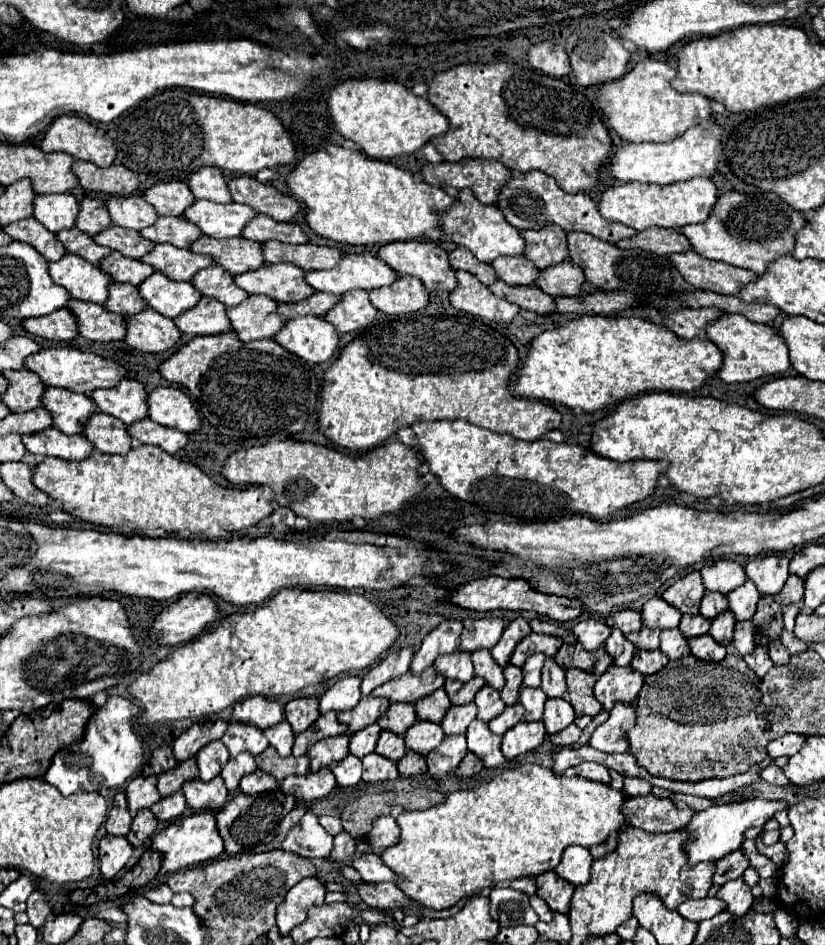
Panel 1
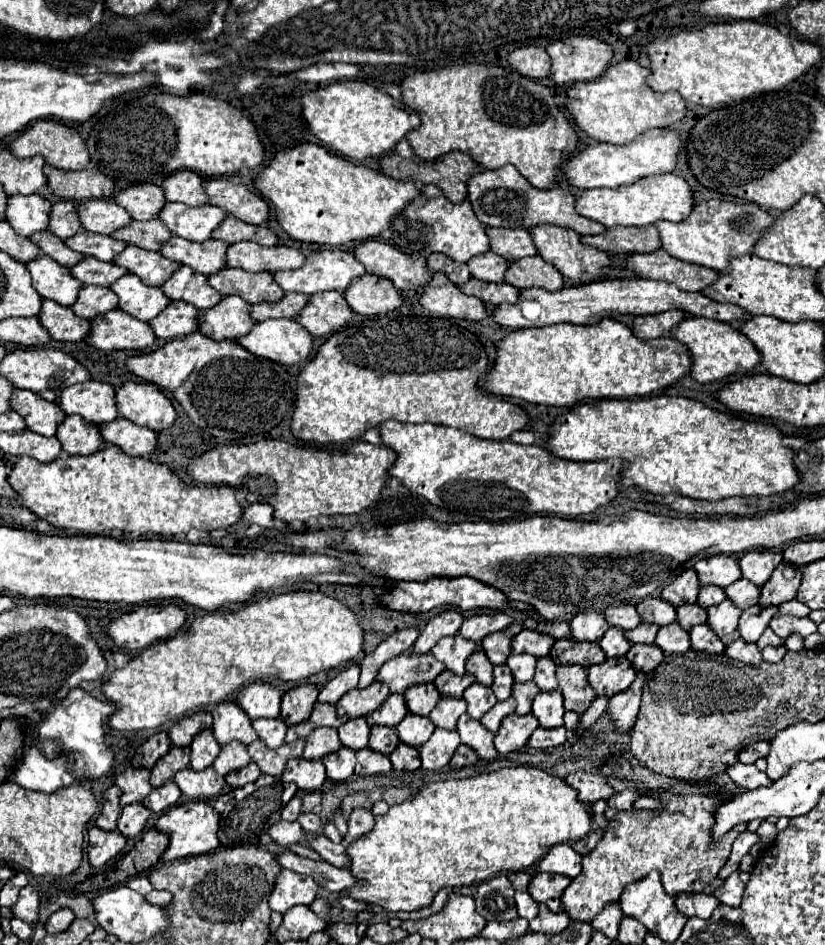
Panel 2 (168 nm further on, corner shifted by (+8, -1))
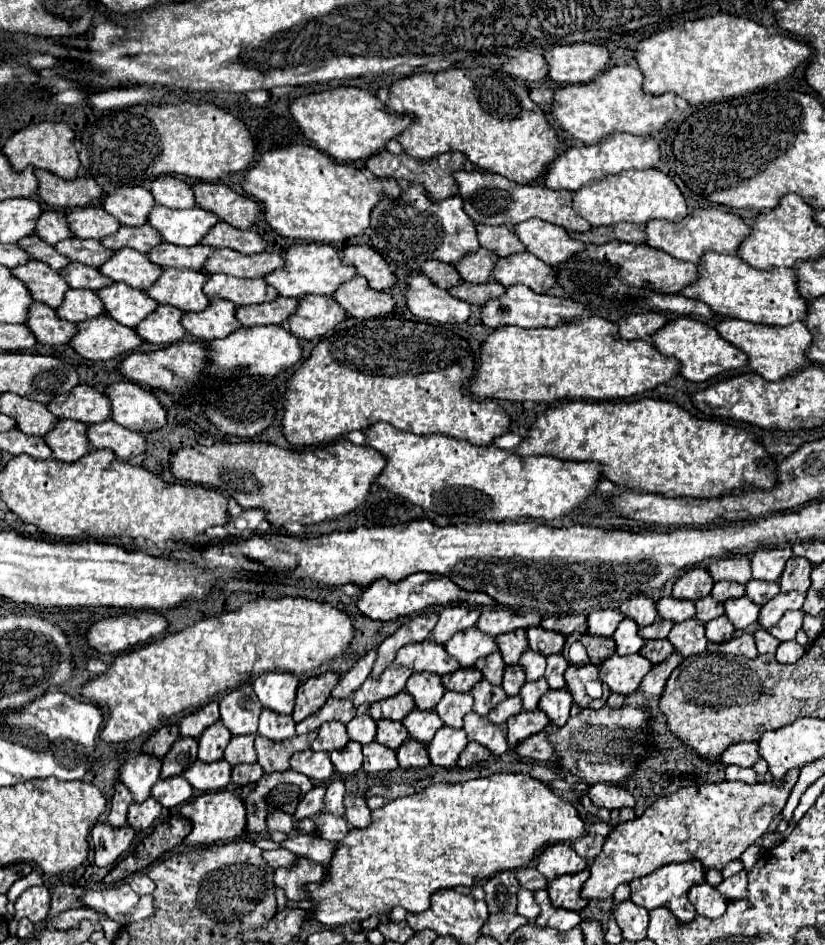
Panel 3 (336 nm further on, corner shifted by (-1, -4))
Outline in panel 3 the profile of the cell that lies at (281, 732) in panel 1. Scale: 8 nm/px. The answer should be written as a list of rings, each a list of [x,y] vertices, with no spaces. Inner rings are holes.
[[[262,710],[260,714],[260,726],[258,726],[258,734],[270,738],[270,740],[276,740],[276,742],[282,742],[282,740],[288,740],[292,738],[296,732],[294,732],[294,720],[292,716],[278,716],[276,712],[266,712]]]

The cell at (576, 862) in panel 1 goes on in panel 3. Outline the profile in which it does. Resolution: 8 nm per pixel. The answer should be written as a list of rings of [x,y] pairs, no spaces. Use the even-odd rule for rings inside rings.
[[[568,842],[548,846],[538,858],[538,872],[544,874],[548,880],[554,880],[562,874],[582,872],[584,868],[588,868],[588,862],[582,860],[582,856],[578,856]]]

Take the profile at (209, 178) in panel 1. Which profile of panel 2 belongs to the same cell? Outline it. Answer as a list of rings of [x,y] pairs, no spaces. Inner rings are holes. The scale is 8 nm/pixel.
[[[177,171],[161,183],[167,201],[185,203],[189,207],[197,207],[207,203],[203,191],[203,179],[193,171]]]

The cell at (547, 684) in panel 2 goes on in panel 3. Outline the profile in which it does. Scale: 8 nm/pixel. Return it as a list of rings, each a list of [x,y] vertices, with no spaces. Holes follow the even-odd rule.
[[[554,654],[548,658],[548,668],[544,672],[544,678],[548,680],[550,688],[564,688],[565,679],[564,679],[564,670],[568,668],[568,662],[564,660],[562,654]]]

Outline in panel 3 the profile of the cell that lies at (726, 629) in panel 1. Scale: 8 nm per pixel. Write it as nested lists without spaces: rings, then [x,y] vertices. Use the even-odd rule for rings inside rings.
[[[742,596],[736,600],[728,600],[724,604],[724,610],[726,610],[726,616],[734,624],[736,630],[746,630],[750,624],[754,624],[758,620],[760,606],[754,604],[748,596]]]

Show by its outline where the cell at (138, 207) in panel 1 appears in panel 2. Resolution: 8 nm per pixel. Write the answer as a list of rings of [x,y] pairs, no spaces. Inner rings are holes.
[[[113,199],[81,201],[77,211],[81,227],[91,233],[111,235],[113,231],[131,223],[129,213],[125,213],[125,209],[121,209]]]

